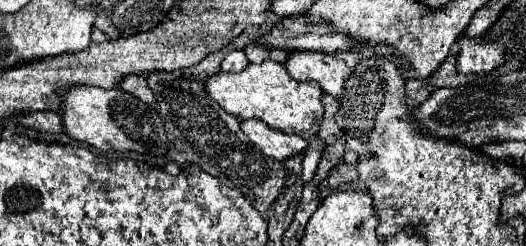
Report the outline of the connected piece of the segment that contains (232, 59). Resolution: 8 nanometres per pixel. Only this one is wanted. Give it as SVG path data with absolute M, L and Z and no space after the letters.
M231 51L221 63L221 71L227 71L227 73L239 73L245 67L247 67L247 57L243 51Z

